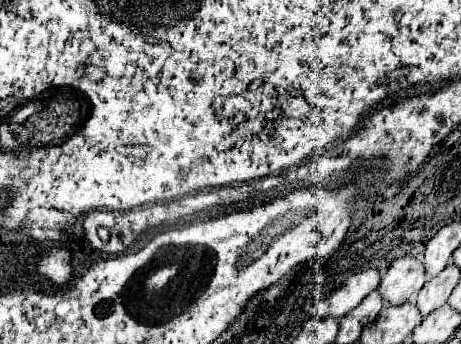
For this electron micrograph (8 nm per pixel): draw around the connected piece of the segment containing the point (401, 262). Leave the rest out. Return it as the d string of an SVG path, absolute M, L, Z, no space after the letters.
M404 256L390 264L388 272L384 274L378 286L378 292L388 304L398 306L412 300L424 286L424 282L426 282L424 264L414 256Z

